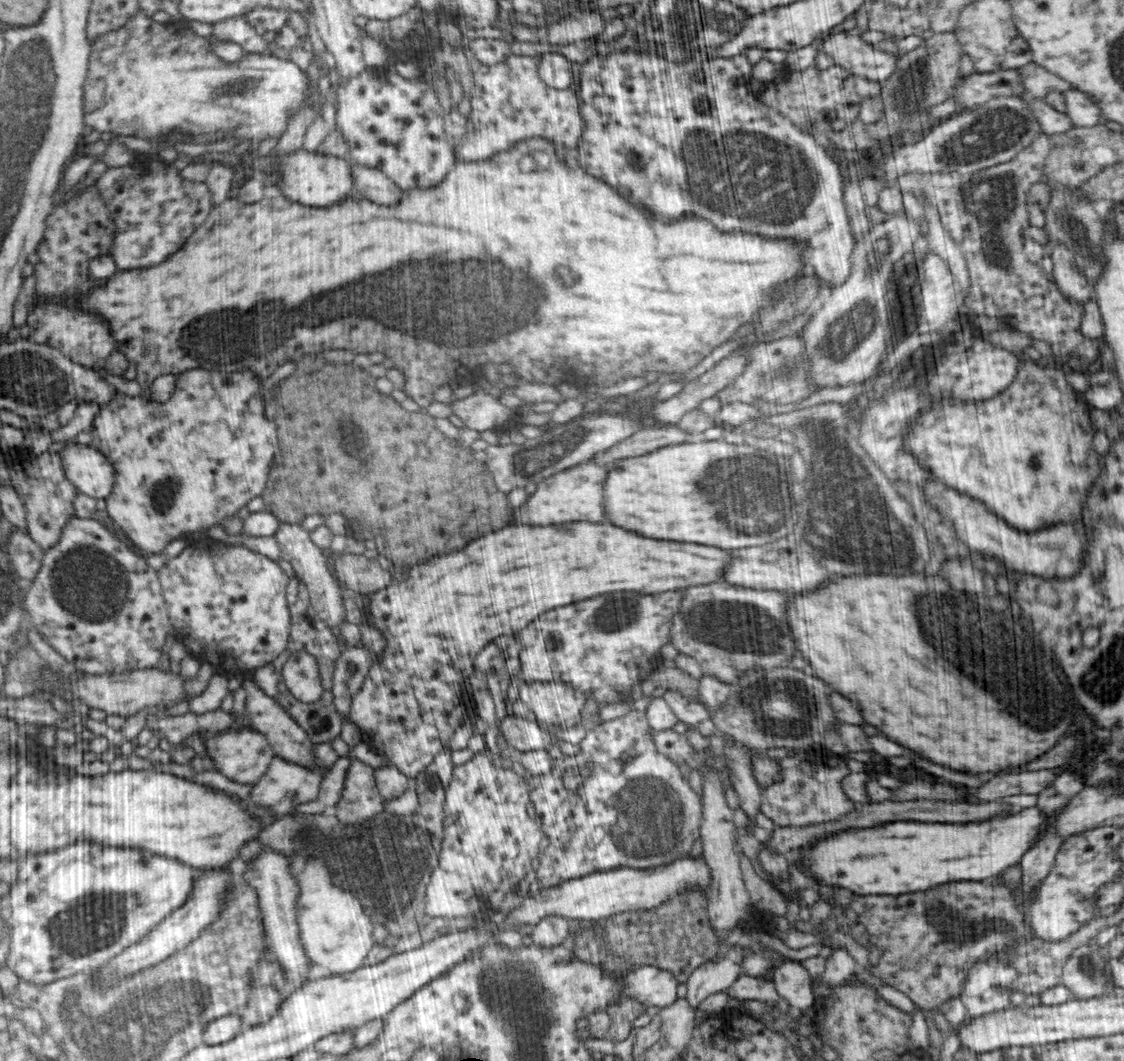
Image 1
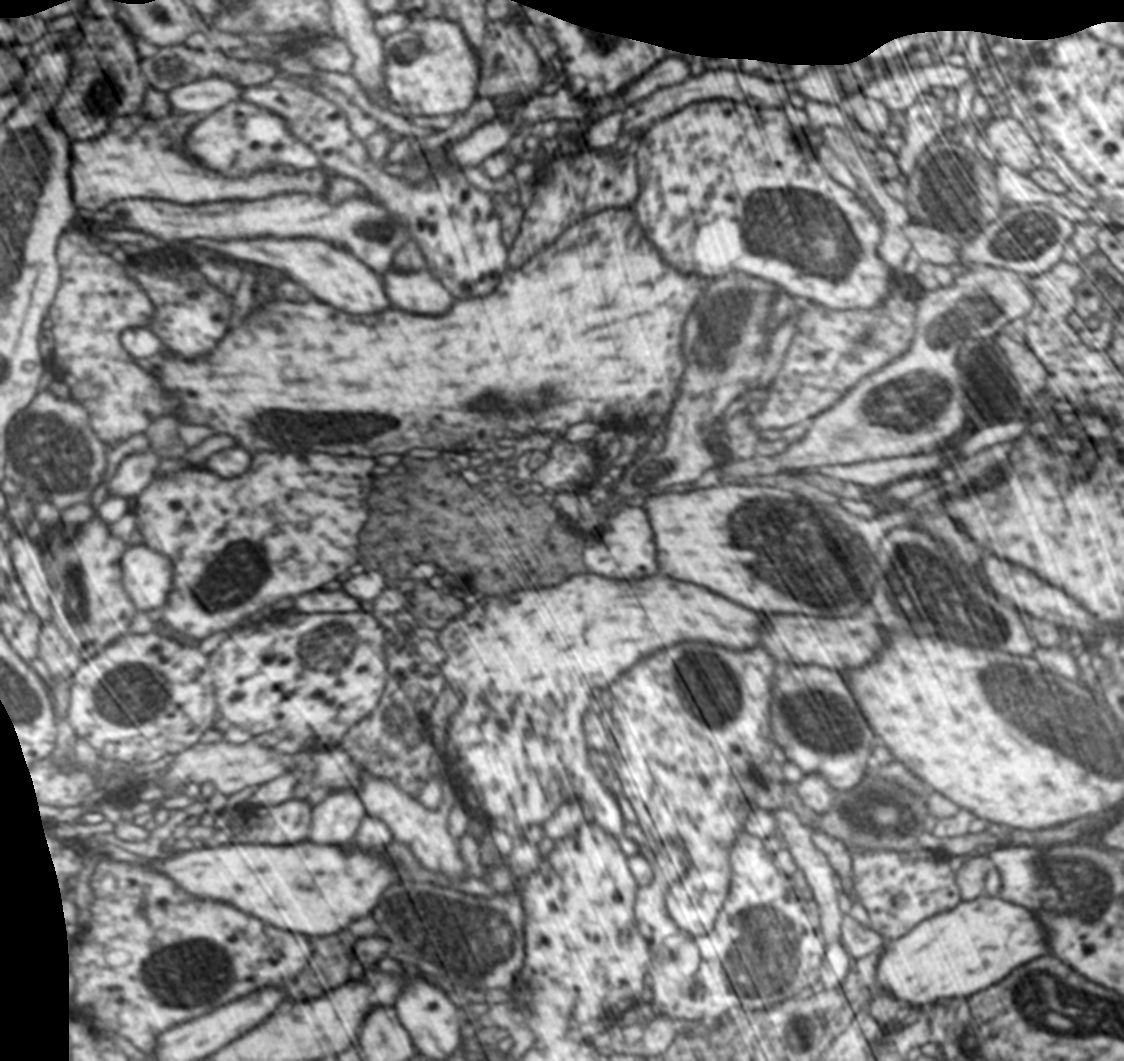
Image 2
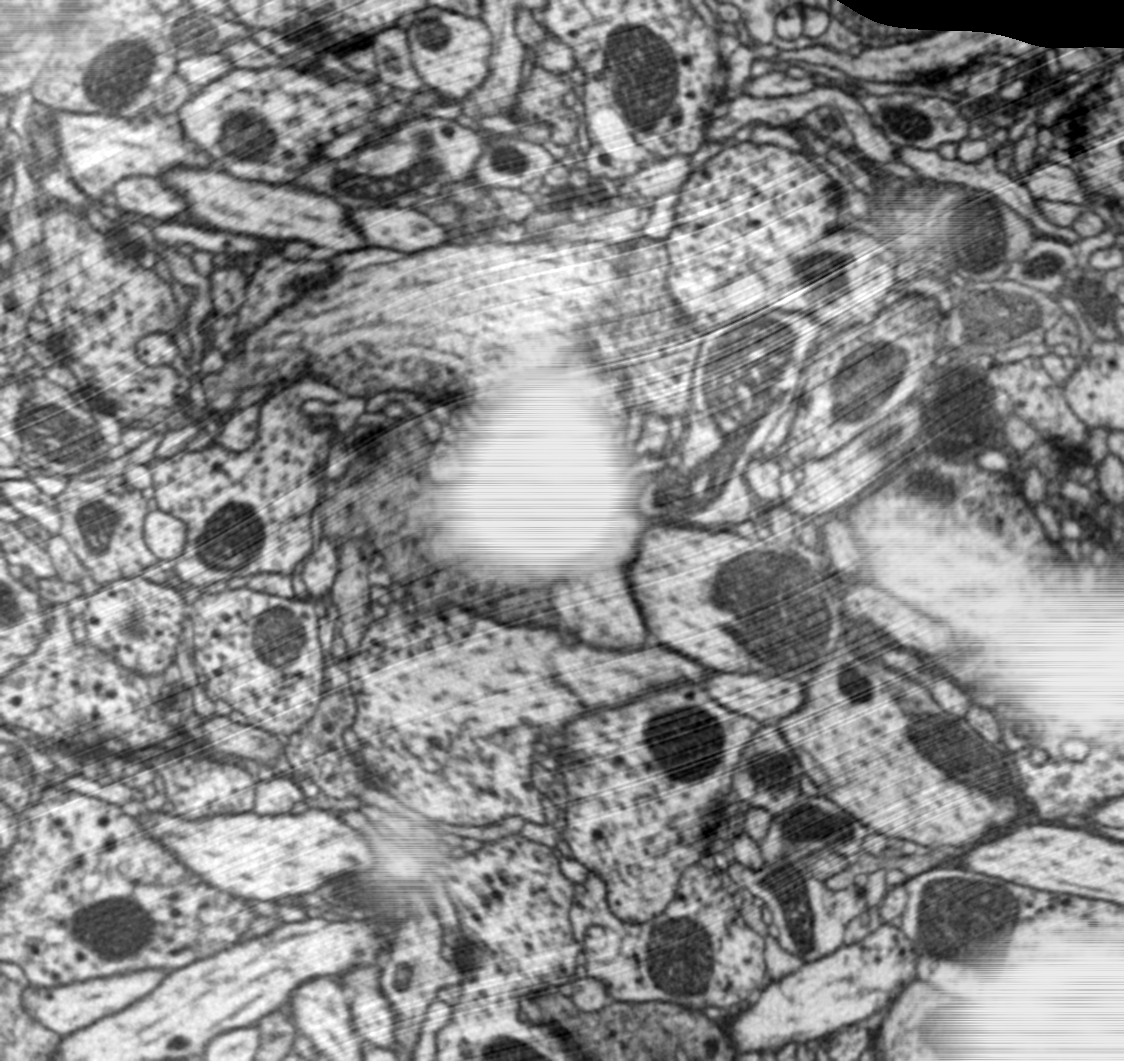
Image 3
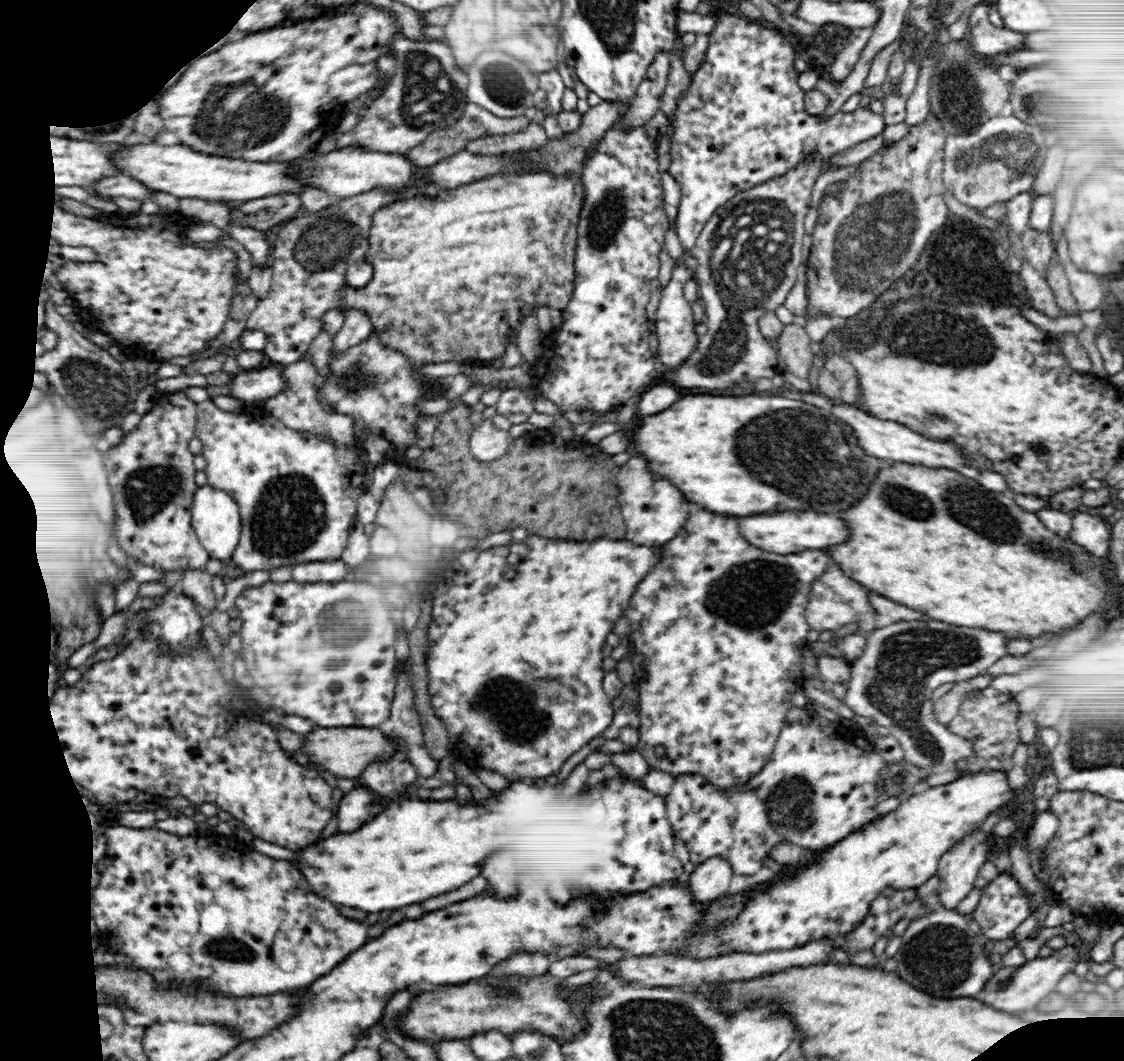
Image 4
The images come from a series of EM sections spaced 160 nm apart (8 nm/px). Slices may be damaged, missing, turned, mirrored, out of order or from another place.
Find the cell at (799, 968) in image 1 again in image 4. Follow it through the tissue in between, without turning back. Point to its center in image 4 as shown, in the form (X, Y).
(959, 866)

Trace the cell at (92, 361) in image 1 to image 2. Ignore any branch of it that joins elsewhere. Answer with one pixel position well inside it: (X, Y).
(98, 298)

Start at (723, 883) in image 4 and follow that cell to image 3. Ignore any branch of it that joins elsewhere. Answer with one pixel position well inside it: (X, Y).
(590, 995)

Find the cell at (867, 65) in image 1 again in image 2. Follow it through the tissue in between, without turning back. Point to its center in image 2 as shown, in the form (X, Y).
(874, 116)

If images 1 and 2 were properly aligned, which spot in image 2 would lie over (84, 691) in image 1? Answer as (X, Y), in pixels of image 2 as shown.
(131, 788)

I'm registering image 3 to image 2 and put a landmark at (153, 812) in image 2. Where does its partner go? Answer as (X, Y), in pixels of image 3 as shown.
(128, 755)

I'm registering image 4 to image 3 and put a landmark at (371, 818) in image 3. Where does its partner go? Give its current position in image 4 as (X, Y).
(457, 805)

